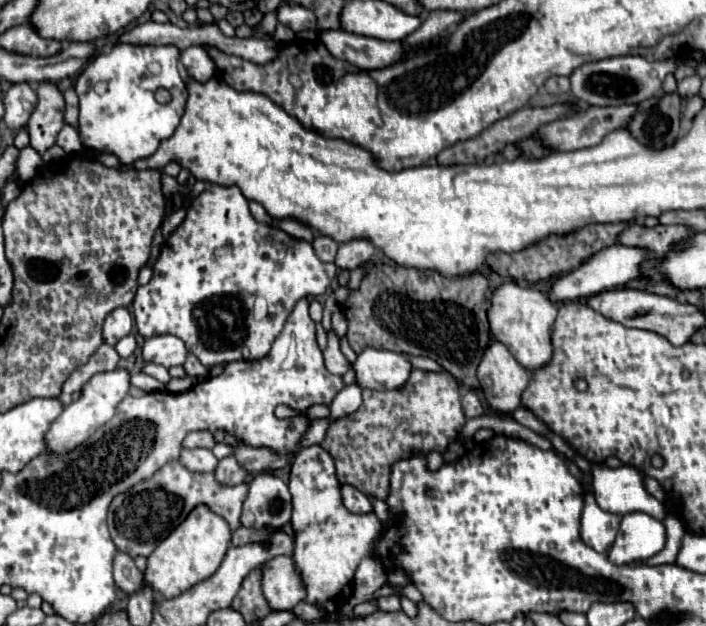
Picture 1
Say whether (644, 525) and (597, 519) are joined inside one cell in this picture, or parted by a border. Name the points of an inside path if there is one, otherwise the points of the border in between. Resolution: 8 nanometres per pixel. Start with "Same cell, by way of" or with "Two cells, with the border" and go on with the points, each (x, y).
Two cells, with the border (607, 553), (610, 551), (610, 548), (612, 547), (612, 544), (614, 544), (614, 540), (618, 535), (618, 530), (621, 524), (621, 517)

